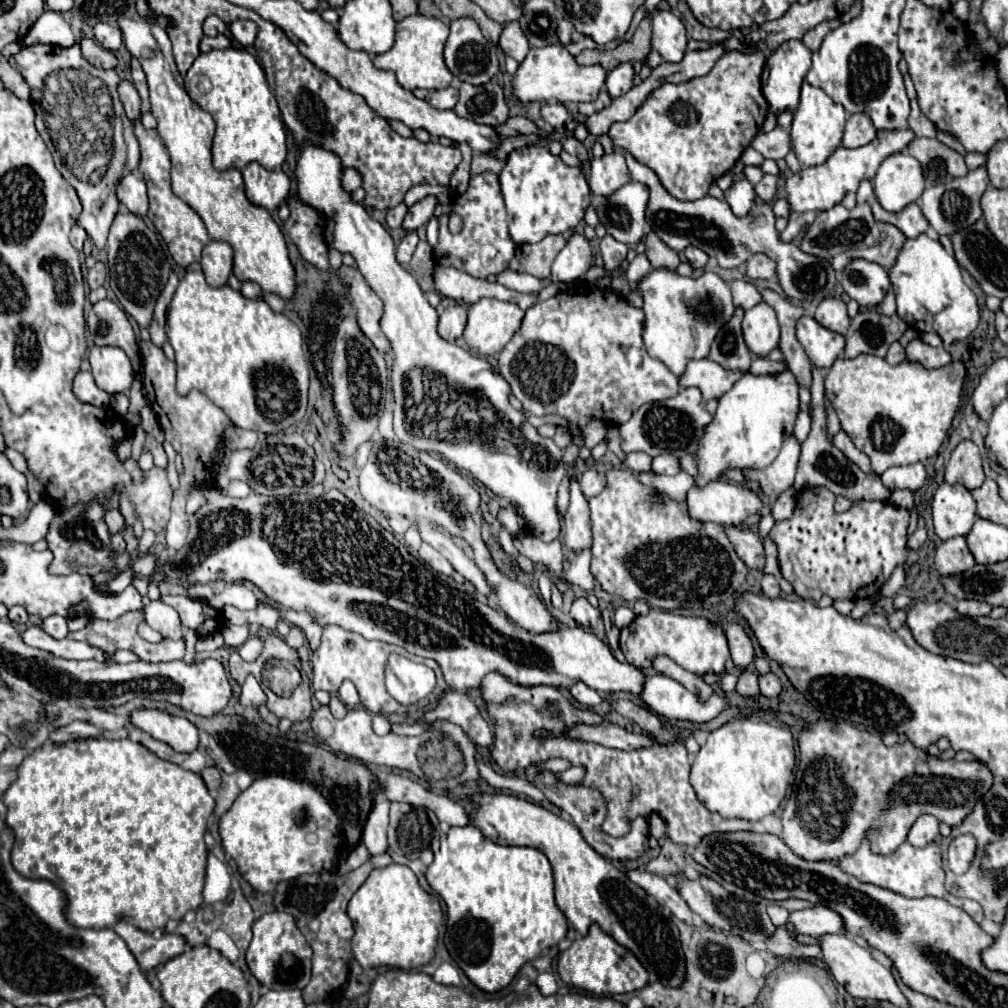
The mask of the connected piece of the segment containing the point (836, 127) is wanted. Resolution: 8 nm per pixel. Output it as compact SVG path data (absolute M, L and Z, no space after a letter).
M804 83L800 95L800 107L794 111L794 121L792 121L792 145L798 161L804 167L814 167L824 163L824 159L828 159L828 155L832 155L832 151L836 151L836 147L840 145L844 123L846 123L844 107L840 107L840 103L834 103L818 87Z

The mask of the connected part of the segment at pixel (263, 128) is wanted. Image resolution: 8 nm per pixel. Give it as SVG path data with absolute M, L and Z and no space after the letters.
M228 47L228 49L220 49L220 51L202 53L188 69L188 73L184 77L184 87L186 87L188 95L194 99L194 103L200 105L206 113L210 113L216 123L216 135L214 135L214 145L212 145L216 169L220 169L220 171L232 169L232 167L244 169L252 161L258 161L266 169L276 169L284 163L284 159L286 159L286 131L284 131L282 115L280 115L278 103L276 103L276 97L266 83L262 67L248 51Z

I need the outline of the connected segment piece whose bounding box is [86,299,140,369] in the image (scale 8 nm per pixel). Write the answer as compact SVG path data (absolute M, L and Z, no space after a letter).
M110 299L94 303L88 317L86 317L86 323L88 323L90 335L96 345L120 347L120 349L124 349L124 353L128 355L132 365L136 369L140 367L136 337L134 337L132 325L120 305L112 303Z

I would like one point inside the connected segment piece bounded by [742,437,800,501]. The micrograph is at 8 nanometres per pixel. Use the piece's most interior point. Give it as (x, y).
(779, 475)

